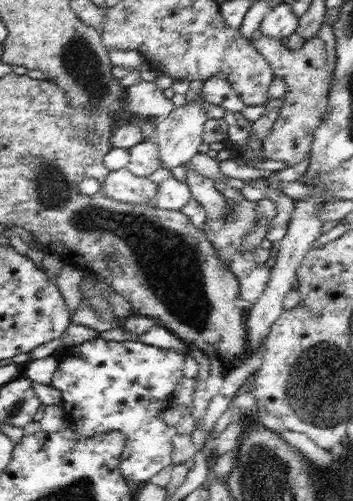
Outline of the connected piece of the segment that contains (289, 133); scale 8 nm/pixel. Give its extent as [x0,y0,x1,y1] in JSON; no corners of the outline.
[250,28,336,166]

